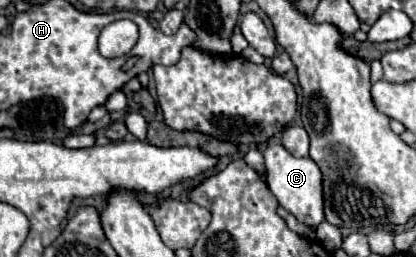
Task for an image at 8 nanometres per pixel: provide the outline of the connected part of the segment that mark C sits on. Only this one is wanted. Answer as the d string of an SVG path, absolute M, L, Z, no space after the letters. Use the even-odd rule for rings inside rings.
M269 144L263 152L265 170L267 170L267 184L277 198L279 206L291 212L299 222L309 224L315 228L323 216L323 190L321 190L321 172L311 158L295 158L289 154L281 144Z

